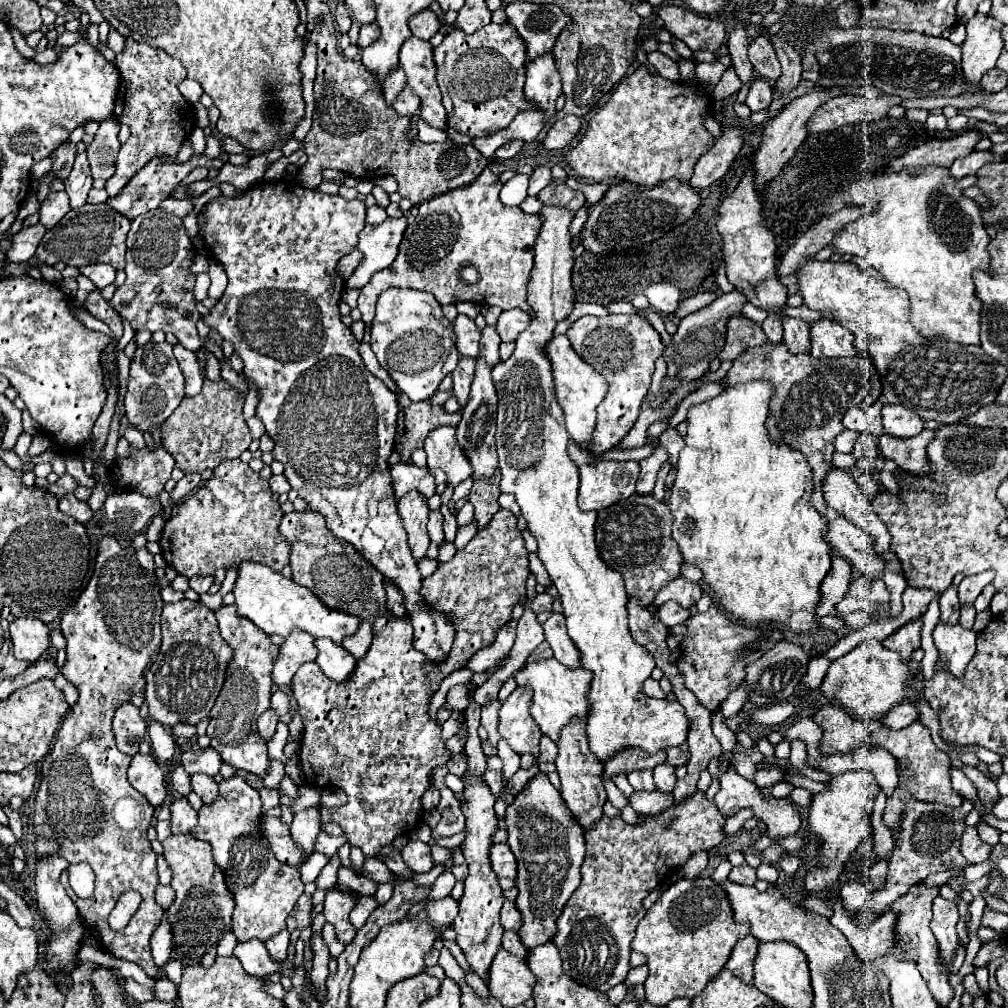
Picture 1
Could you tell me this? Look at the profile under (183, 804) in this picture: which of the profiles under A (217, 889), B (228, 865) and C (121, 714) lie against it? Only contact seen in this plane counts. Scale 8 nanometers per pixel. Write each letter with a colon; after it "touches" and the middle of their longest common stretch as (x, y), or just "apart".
A: touches (181, 833)
B: touches (196, 822)
C: apart

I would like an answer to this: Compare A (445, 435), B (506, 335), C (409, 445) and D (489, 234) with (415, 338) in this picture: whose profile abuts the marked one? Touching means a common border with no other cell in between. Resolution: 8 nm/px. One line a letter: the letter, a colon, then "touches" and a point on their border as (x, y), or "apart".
A: apart
B: apart
C: touches (410, 398)
D: touches (404, 287)

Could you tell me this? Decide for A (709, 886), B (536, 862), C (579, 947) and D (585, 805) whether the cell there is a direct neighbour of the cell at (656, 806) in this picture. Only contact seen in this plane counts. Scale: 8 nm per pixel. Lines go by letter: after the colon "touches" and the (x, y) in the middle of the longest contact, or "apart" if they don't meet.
A: apart
B: apart
C: touches (659, 813)
D: apart

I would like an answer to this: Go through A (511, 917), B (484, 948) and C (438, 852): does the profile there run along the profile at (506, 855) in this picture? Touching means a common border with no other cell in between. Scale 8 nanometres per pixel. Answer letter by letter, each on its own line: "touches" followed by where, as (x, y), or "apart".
A: apart
B: touches (490, 863)
C: apart

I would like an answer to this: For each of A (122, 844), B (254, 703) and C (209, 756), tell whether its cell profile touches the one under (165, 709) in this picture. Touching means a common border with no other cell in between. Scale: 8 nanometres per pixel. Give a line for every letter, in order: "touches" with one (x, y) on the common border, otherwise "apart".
A: touches (158, 650)
B: touches (224, 670)
C: apart

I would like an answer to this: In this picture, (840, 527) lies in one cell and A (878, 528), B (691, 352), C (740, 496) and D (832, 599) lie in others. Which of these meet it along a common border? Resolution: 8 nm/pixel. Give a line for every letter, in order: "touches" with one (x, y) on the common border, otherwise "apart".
A: touches (865, 532)
B: apart
C: touches (825, 539)
D: touches (843, 558)

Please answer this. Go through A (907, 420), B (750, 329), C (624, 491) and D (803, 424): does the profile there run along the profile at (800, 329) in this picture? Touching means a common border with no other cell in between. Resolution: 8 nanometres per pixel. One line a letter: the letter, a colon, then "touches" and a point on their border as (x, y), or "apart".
A: apart
B: apart
C: apart
D: touches (793, 353)

